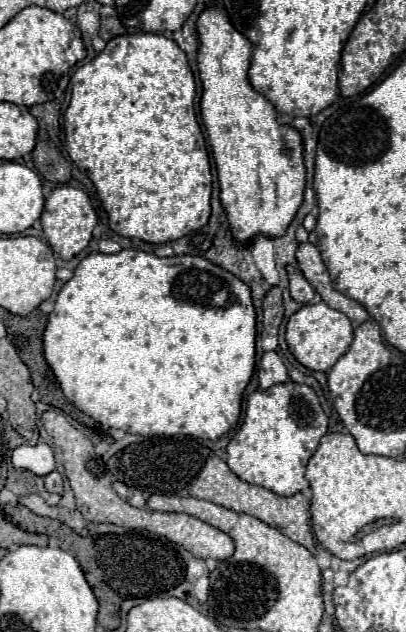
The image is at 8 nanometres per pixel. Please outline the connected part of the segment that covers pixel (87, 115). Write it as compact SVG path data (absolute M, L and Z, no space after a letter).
M153 32L115 36L99 56L73 72L71 86L73 96L63 114L67 152L79 168L89 172L109 214L111 230L125 238L165 244L183 238L187 230L203 228L211 215L213 178L207 144L193 108L195 78L177 42Z

